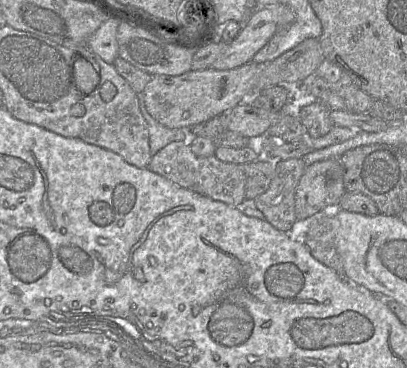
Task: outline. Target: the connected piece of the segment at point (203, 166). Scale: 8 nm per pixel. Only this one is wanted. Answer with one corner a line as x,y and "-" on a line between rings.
189,141
169,143
151,157
147,168
183,188
234,207
245,200
246,176
242,165
222,162
214,155
197,156
192,152

